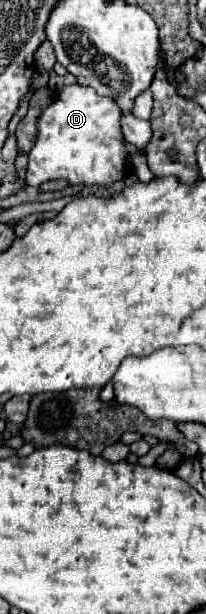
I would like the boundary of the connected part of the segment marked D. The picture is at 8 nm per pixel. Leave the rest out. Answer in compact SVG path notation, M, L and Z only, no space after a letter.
M75 83L59 89L37 117L35 143L27 153L27 183L39 187L47 181L65 179L71 185L111 189L113 183L125 179L129 151L121 131L121 115L123 111L111 97L99 97L91 87Z

